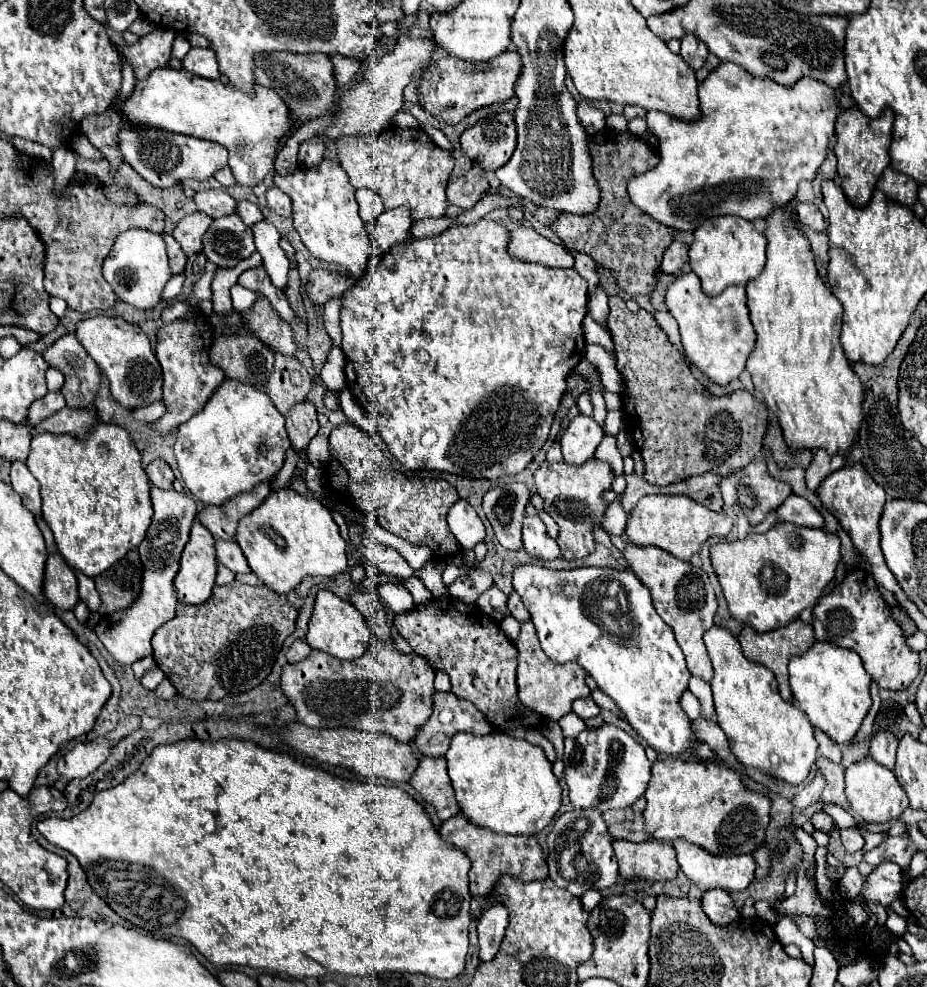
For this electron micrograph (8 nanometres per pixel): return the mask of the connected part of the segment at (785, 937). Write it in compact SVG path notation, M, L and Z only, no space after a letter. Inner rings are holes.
M781 917L775 925L773 925L773 929L775 929L775 933L777 933L777 937L779 937L779 941L781 943L785 943L785 945L797 945L799 949L801 949L801 953L803 953L803 959L809 963L809 965L813 965L813 949L815 949L815 943L811 941L811 939L807 939L799 929L797 929L797 925L795 925L795 921L791 919L791 917Z

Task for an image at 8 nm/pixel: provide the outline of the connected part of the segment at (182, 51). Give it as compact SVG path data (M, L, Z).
M175 35L175 43L173 43L173 49L171 49L171 57L177 57L177 59L183 59L187 55L187 51L191 49L189 41L183 37L183 35Z

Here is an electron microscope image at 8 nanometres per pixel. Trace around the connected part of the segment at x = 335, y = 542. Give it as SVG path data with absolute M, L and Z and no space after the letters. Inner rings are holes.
M289 487L269 493L261 507L239 521L237 543L251 571L279 595L291 593L305 577L335 577L349 571L347 545L331 513L317 499L299 495Z

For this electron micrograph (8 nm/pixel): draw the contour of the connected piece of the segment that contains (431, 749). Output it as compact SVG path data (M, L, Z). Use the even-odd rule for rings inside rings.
M435 693L433 695L433 713L427 719L427 723L415 733L413 737L413 745L421 755L429 755L429 757L443 757L453 735L457 733L471 733L471 735L487 735L491 731L491 725L487 721L487 717L469 701L455 697L453 693Z

